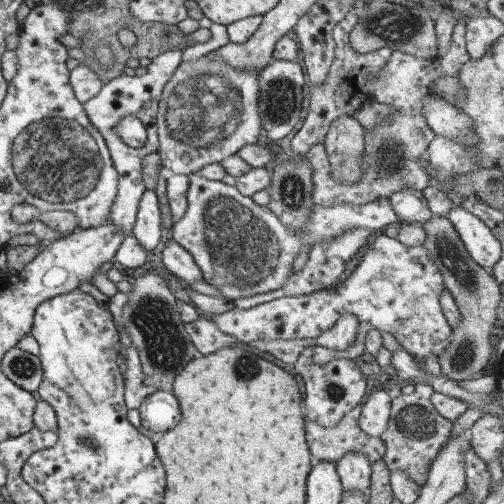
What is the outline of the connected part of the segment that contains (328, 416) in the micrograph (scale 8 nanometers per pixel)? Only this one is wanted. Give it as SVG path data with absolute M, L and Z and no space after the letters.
M306 347L296 359L294 368L304 380L304 416L308 421L330 428L362 402L366 394L366 376L362 374L352 359L332 359L326 364L313 361L313 348Z

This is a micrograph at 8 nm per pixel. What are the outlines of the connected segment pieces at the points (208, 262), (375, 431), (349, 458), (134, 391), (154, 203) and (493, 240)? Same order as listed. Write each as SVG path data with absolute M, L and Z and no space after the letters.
M199 173L189 176L187 209L184 216L173 224L172 240L185 248L196 261L208 284L215 285L220 296L231 302L240 297L251 297L275 291L293 272L293 260L303 248L330 239L342 238L344 231L354 227L381 232L384 226L399 222L386 199L373 200L365 205L315 206L309 222L299 231L290 231L268 208L254 203L236 186L223 181L211 181Z
M377 391L368 396L368 400L363 404L358 424L369 437L381 437L386 432L392 412L392 401L387 391Z
M346 453L335 465L344 491L360 491L368 497L371 466L362 453Z
M120 344L119 350L120 356L124 356L124 366L126 366L126 371L123 373L126 406L129 409L139 409L144 399L158 391L158 388L145 383L139 352L134 345L126 348Z
M146 189L138 203L137 219L133 228L136 240L147 250L154 250L162 238L160 204L153 190Z
M462 206L452 207L447 214L450 222L457 230L468 254L486 271L501 259L502 247L500 241L492 234L492 231L471 212Z

